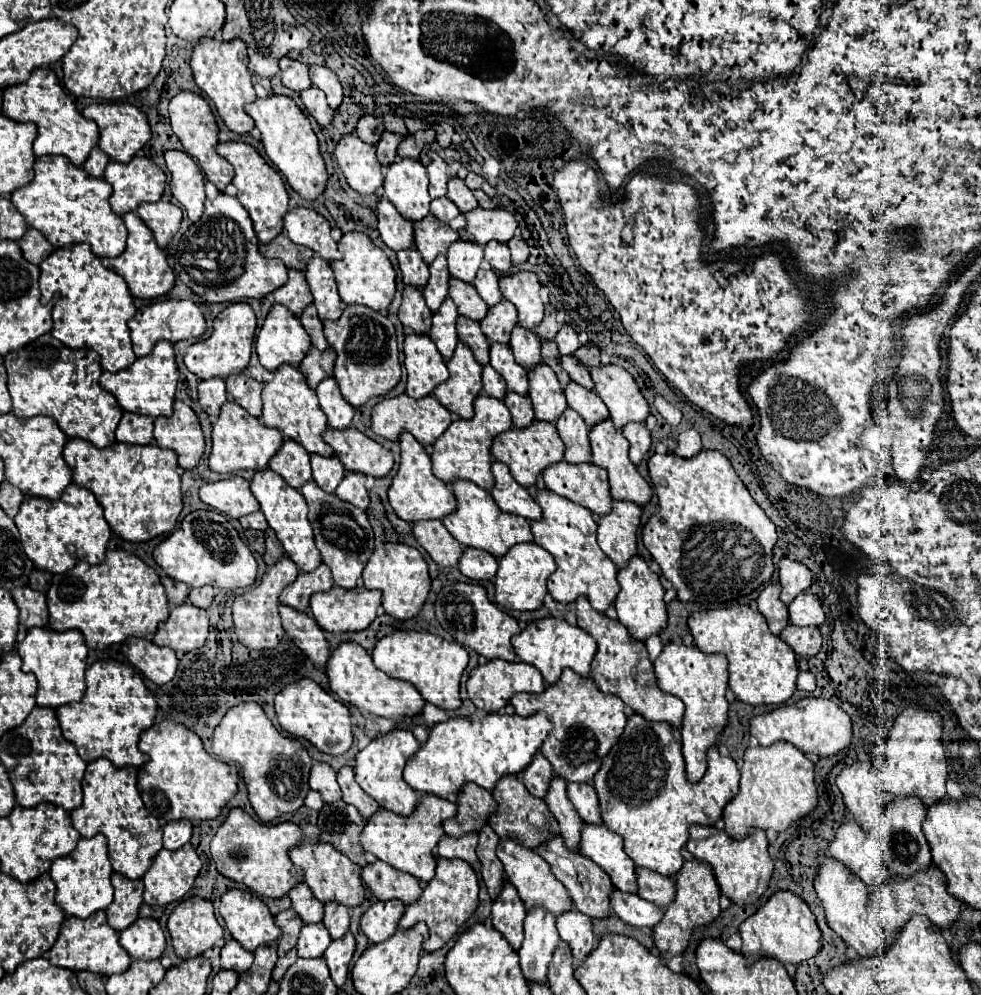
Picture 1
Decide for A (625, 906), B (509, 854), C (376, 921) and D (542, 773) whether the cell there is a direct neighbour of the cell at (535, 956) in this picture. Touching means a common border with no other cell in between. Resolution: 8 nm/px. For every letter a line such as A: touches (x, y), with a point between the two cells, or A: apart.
A: apart
B: touches (544, 908)
C: apart
D: apart

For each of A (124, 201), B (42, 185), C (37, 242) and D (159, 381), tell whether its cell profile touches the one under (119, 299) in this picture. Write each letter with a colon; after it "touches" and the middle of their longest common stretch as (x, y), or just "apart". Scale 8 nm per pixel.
A: apart
B: touches (81, 242)
C: touches (46, 257)
D: touches (120, 369)

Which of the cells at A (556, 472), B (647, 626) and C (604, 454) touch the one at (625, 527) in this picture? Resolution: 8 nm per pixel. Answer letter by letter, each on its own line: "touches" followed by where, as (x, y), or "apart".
A: touches (608, 511)
B: touches (628, 561)
C: touches (627, 500)

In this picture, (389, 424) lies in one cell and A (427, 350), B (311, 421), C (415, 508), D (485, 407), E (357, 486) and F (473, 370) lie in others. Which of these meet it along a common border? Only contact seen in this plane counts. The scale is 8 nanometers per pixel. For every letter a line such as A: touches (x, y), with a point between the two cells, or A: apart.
A: touches (418, 397)
B: apart
C: touches (411, 435)
D: touches (443, 432)
E: apart
F: touches (443, 405)

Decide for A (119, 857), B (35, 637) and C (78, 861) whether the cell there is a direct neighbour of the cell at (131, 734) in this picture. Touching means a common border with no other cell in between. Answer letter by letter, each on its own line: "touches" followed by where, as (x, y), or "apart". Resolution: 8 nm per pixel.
A: touches (113, 763)
B: touches (83, 694)
C: apart

